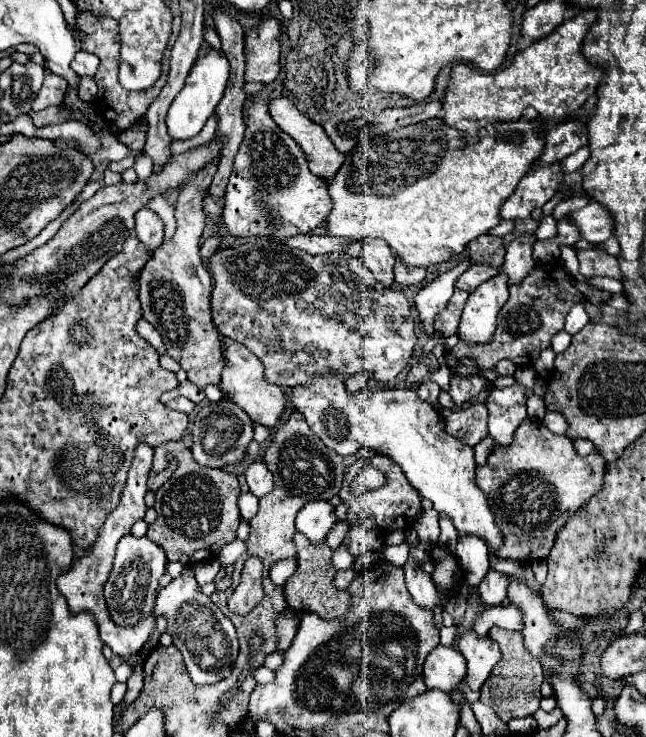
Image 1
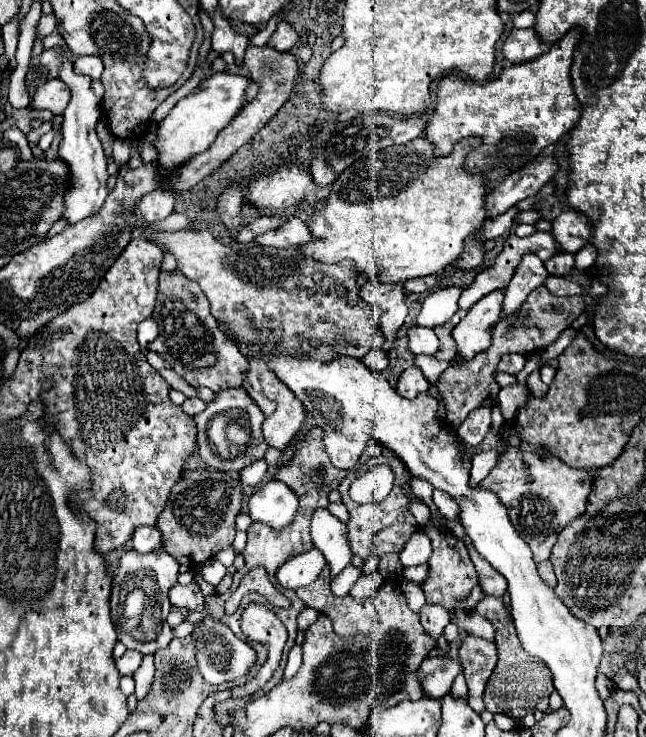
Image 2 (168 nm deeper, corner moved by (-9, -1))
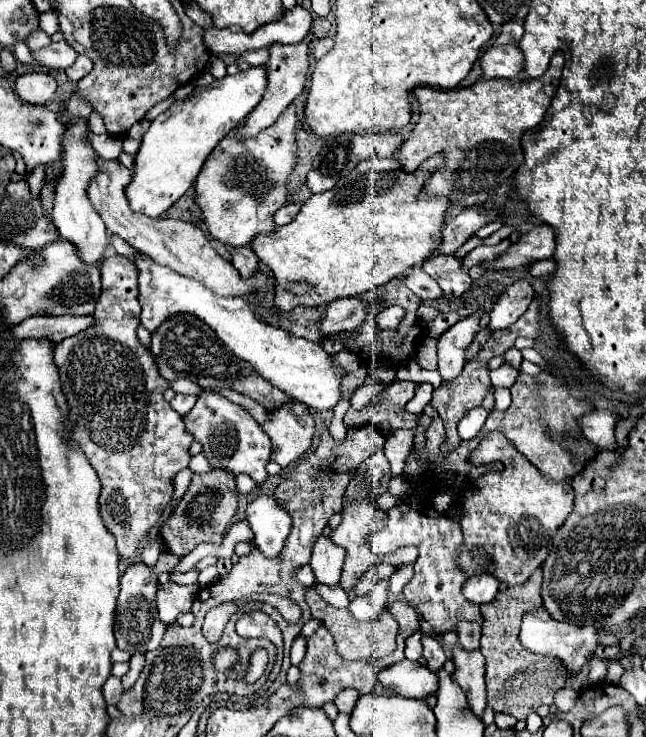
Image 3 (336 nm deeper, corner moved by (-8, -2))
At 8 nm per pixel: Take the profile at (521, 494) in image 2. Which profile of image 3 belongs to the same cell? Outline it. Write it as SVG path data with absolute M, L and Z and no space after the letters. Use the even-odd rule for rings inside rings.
M488 432L480 442L482 454L492 454L492 458L504 462L502 472L488 472L472 482L472 488L462 492L460 504L464 510L462 524L462 570L472 576L478 572L488 572L500 582L508 586L524 584L530 574L542 566L548 556L550 540L556 534L558 526L564 524L574 506L574 492L570 482L552 482L544 478L526 458L516 454L512 444L500 432ZM474 544L482 544L482 548L492 558L492 564L484 568L476 568L470 560L470 550Z

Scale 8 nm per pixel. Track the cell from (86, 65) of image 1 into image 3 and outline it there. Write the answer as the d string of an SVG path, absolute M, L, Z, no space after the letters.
M78 56L76 62L66 70L66 76L72 80L72 82L78 82L80 78L84 78L90 70L92 70L92 60L88 56Z

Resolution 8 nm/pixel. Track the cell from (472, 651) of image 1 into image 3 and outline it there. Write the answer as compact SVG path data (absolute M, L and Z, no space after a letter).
M458 648L452 656L452 662L456 666L452 678L460 684L468 698L470 710L480 718L486 708L486 686L484 686L484 656L480 650L464 650Z

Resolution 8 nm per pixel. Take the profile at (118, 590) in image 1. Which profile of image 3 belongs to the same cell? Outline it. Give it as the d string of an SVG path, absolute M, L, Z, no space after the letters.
M162 552L154 570L150 570L146 564L132 564L124 572L124 576L120 578L120 598L118 598L116 624L114 624L116 646L120 650L148 652L148 650L156 650L160 646L166 624L156 620L158 618L156 610L154 610L154 596L156 596L156 590L158 590L158 580L156 578L162 572L172 572L178 566L178 562L180 562L180 558L176 558L174 554Z

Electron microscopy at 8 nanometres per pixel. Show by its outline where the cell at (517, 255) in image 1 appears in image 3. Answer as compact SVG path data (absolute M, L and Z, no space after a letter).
M518 280L512 286L508 286L506 292L498 296L490 312L488 330L496 332L496 330L506 330L508 326L512 326L528 310L532 298L534 298L534 290L526 280Z

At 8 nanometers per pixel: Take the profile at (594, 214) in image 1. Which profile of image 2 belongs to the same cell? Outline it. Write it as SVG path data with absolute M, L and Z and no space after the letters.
M567 209L553 221L553 235L557 237L561 249L565 253L577 253L583 245L589 243L589 233L593 225L589 225L589 217L577 213L575 209Z

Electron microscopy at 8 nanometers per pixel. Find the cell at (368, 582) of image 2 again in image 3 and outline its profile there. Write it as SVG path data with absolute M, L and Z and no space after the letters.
M388 580L380 582L374 592L370 596L356 596L348 610L358 618L358 620L374 620L378 618L378 614L386 608L386 598L388 598Z

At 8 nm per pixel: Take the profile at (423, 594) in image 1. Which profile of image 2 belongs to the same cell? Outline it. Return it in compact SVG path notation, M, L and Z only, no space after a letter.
M425 603L423 609L419 611L421 615L421 625L423 629L431 635L431 637L439 637L445 629L445 625L449 625L449 611L447 609L441 609L441 605L429 605Z

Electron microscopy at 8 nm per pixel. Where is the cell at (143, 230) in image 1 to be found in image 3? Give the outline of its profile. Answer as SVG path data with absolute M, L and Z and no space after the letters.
M254 66L236 76L215 80L208 88L200 88L190 98L174 102L154 118L136 152L132 182L124 190L130 208L150 218L160 218L194 184L214 146L262 100L266 84L266 66Z

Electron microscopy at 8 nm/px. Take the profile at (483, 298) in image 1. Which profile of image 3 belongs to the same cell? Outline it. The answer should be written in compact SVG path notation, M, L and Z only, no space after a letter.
M482 310L456 322L438 338L438 372L442 380L454 380L464 368L464 354L468 344L472 344L474 336L478 334Z

